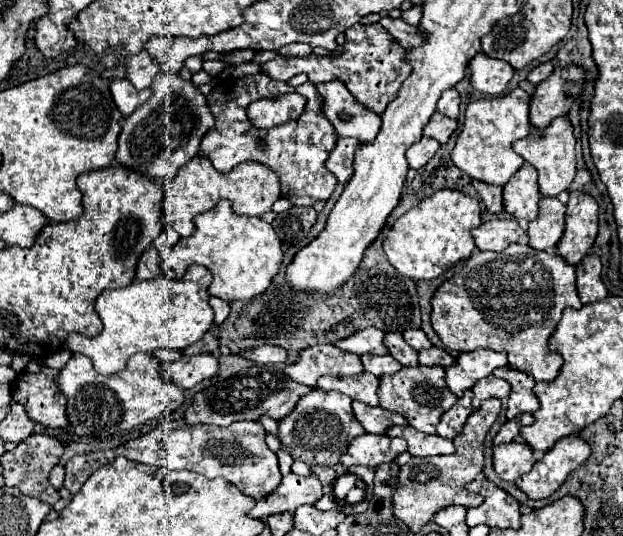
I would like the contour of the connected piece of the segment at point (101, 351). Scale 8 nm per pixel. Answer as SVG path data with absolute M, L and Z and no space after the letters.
M190 265L182 279L158 277L152 281L134 281L116 291L104 291L96 301L98 315L104 323L102 333L96 337L70 333L64 349L90 357L94 369L102 375L122 371L128 357L140 351L152 353L164 347L186 349L188 345L200 341L214 321L214 313L208 305L210 281L212 275L206 267Z

